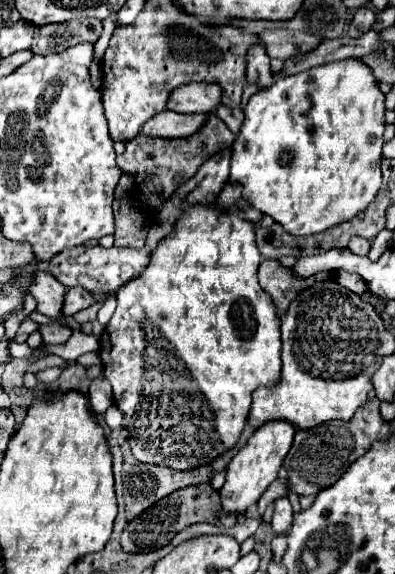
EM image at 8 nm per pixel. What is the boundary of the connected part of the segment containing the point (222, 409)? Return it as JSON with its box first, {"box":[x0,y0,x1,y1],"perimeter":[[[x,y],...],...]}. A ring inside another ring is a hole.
{"box":[100,204,280,470],"perimeter":[[[216,204],[210,206],[192,206],[184,212],[184,216],[176,222],[174,230],[158,244],[158,248],[152,252],[152,262],[144,268],[144,274],[140,278],[134,278],[132,282],[124,284],[116,292],[118,306],[110,320],[110,324],[104,328],[100,336],[100,360],[104,366],[104,378],[112,386],[114,404],[124,414],[124,428],[128,430],[128,442],[132,456],[142,464],[156,464],[166,466],[172,470],[194,470],[200,466],[206,466],[212,462],[212,458],[222,456],[224,452],[232,450],[238,444],[238,438],[244,430],[252,392],[258,386],[276,386],[280,382],[280,318],[276,318],[276,310],[272,310],[272,304],[268,302],[268,294],[258,284],[258,266],[262,262],[262,256],[256,248],[254,240],[254,224],[240,218],[238,210],[232,210],[230,214],[218,212]]]}

